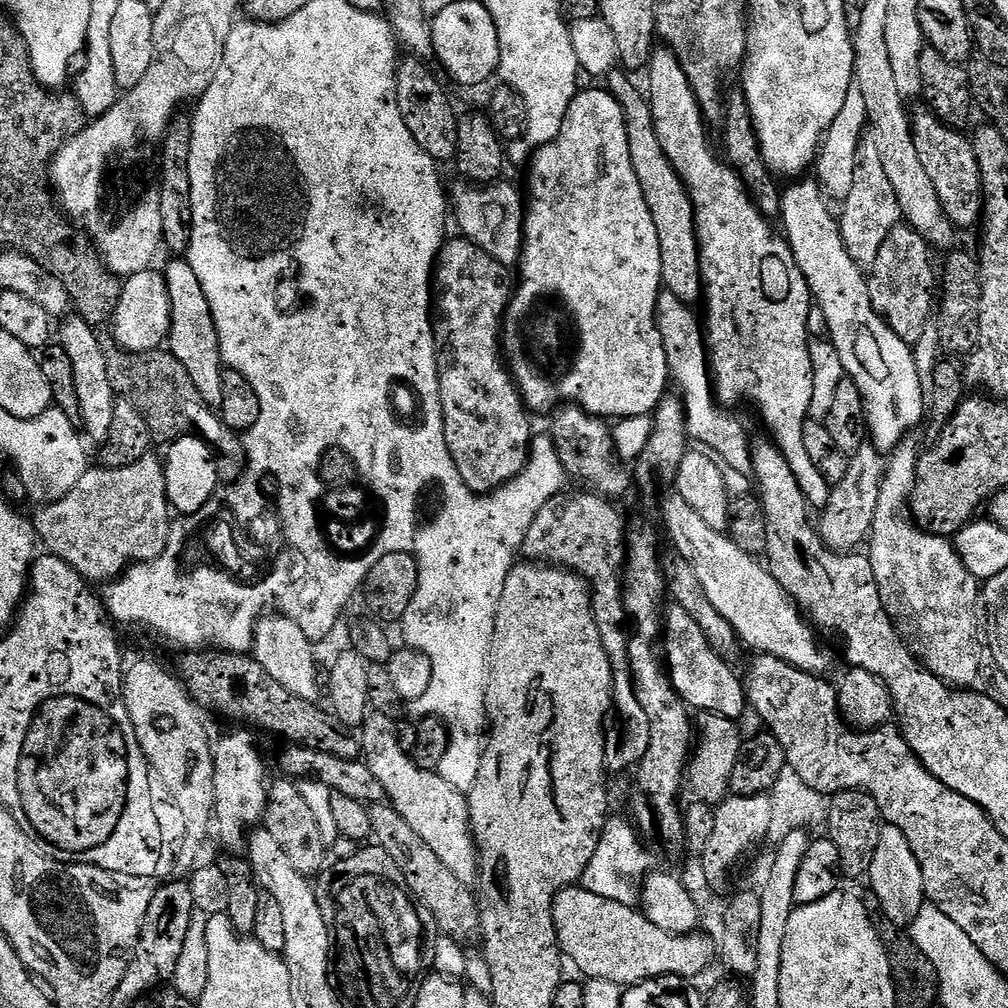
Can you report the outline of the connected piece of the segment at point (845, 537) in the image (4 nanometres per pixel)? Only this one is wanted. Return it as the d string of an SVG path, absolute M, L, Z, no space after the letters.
M866 442L851 457L846 470L846 478L842 482L831 485L832 493L828 505L819 513L818 531L825 548L832 552L852 554L856 548L865 543L872 534L874 526L874 510L878 510L878 494L880 483L884 477L885 461L875 444Z

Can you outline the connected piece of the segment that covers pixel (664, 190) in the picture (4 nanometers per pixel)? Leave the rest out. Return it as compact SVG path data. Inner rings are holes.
M643 107L637 112L629 111L624 121L634 174L642 186L644 201L658 230L658 242L662 252L663 287L680 300L692 302L692 299L696 295L699 297L702 292L700 246L696 238L692 199L688 197L688 189L680 181L680 176L673 170L672 163L668 161L658 142L651 107Z

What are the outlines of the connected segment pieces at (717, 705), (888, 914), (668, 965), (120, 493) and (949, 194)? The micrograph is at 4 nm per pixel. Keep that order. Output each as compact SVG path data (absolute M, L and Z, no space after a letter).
M675 602L667 605L662 616L662 644L668 655L666 660L666 675L672 684L672 689L680 695L681 700L689 709L696 708L703 714L723 716L725 720L739 721L740 715L746 712L746 688L738 677L732 674L732 668L708 646L709 639L701 631L698 622L694 622L682 606Z
M881 823L878 846L874 850L874 858L866 866L868 880L872 883L872 892L884 911L884 916L892 924L907 929L918 918L924 908L926 897L922 870L910 850L910 842L906 842L906 834L892 824Z
M583 886L563 888L552 904L552 917L561 953L567 963L569 960L588 980L640 986L659 976L696 976L707 970L718 952L713 937L711 940L701 934L674 936L666 930L658 930L658 926L633 905L610 902L610 898L590 894Z
M140 464L126 466L122 469L93 467L84 473L84 477L72 487L61 500L53 500L39 509L34 524L34 536L45 544L51 555L66 562L72 569L83 576L85 581L115 581L129 565L146 562L162 554L165 545L166 528L160 525L160 516L156 507L162 504L162 496L150 481L144 477Z
M928 114L925 117L925 120L920 120L917 124L915 121L912 128L912 141L918 150L918 162L922 162L926 178L930 178L930 182L934 184L942 210L948 215L948 221L957 229L972 228L975 224L977 227L982 220L982 173L978 170L972 145L935 116Z

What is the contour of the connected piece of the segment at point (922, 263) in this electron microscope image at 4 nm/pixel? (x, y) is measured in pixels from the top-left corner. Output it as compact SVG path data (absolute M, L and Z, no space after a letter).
M897 231L885 238L884 245L870 261L872 273L867 273L866 276L874 310L888 323L888 328L894 330L894 334L898 334L898 338L902 338L910 346L914 346L926 335L926 325L934 308L932 264L923 247L927 248L911 231Z

